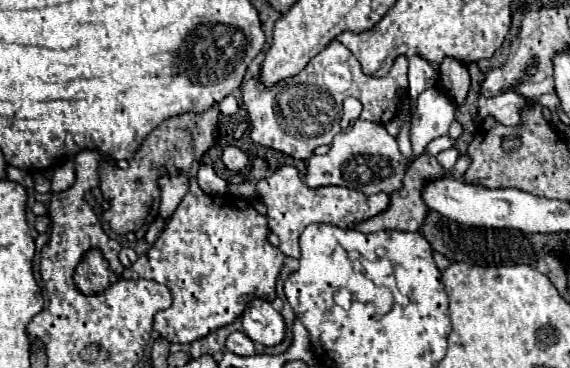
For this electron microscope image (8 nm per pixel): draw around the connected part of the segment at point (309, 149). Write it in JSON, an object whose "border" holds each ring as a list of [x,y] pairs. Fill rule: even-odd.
{"border":[[[332,41],[324,51],[320,51],[304,71],[292,79],[284,79],[272,87],[266,87],[260,77],[252,77],[242,83],[244,107],[252,121],[252,141],[270,149],[276,149],[294,159],[310,159],[314,149],[320,145],[330,145],[340,129],[342,101],[346,97],[356,97],[362,101],[361,119],[372,123],[388,123],[398,113],[398,103],[408,89],[408,59],[398,57],[386,77],[366,77],[360,69],[356,57],[340,43]]]}

